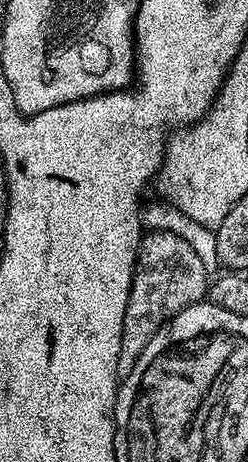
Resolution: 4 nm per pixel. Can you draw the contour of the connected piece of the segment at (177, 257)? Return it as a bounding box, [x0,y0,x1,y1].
[118,230,210,379]

